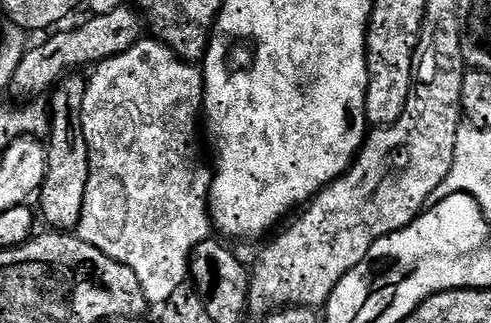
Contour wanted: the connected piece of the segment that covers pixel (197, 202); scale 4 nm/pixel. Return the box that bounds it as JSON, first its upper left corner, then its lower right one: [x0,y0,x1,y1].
[76,38,212,306]

